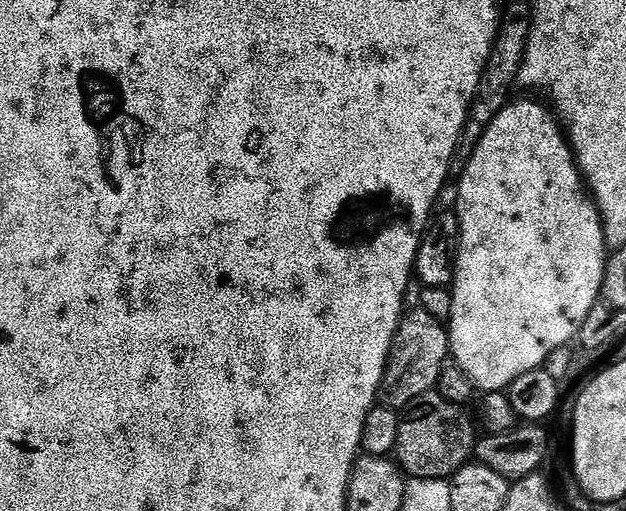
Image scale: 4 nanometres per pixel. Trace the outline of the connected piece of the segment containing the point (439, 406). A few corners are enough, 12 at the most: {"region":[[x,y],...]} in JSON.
{"region":[[437,392],[401,411],[393,453],[410,478],[451,479],[475,419]]}

